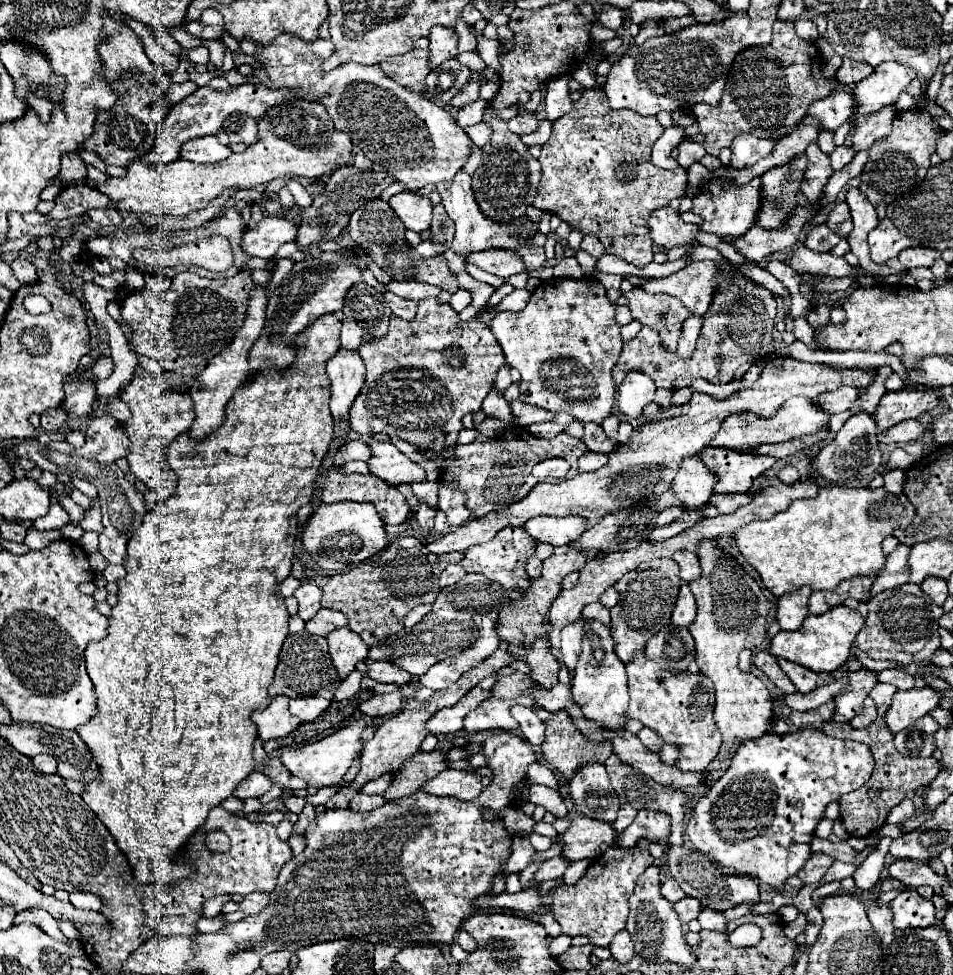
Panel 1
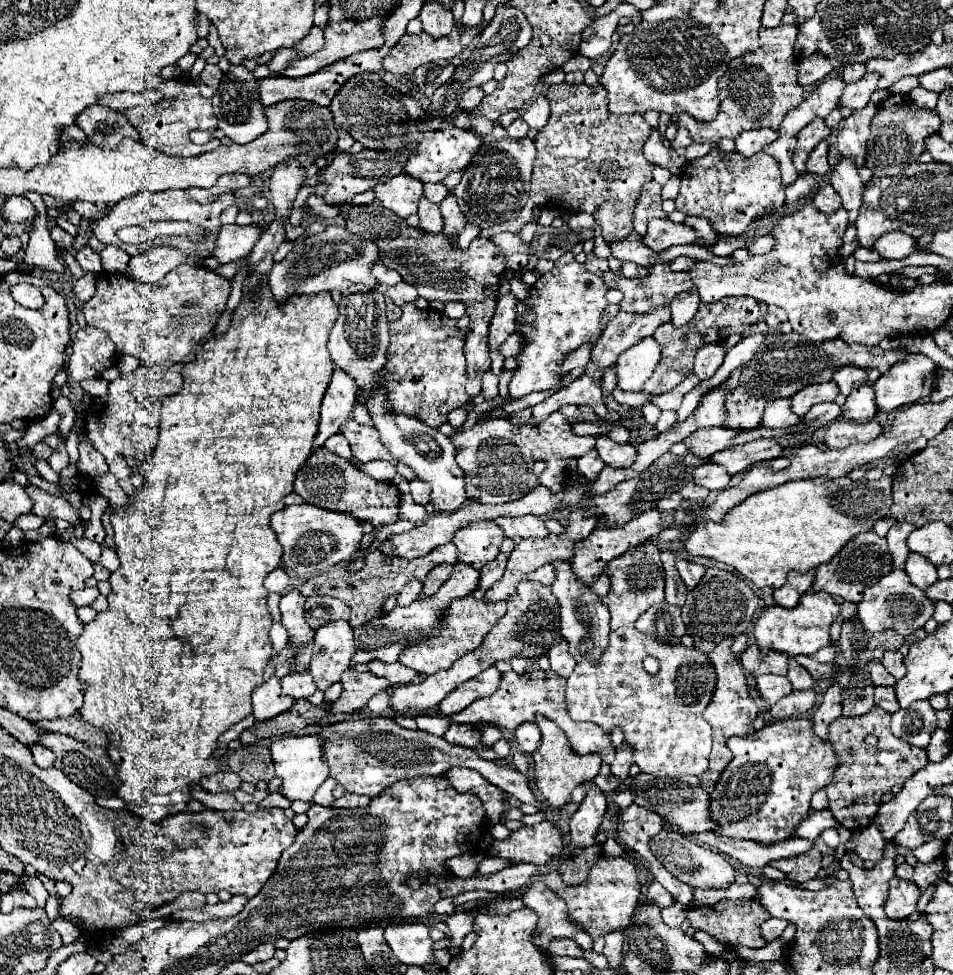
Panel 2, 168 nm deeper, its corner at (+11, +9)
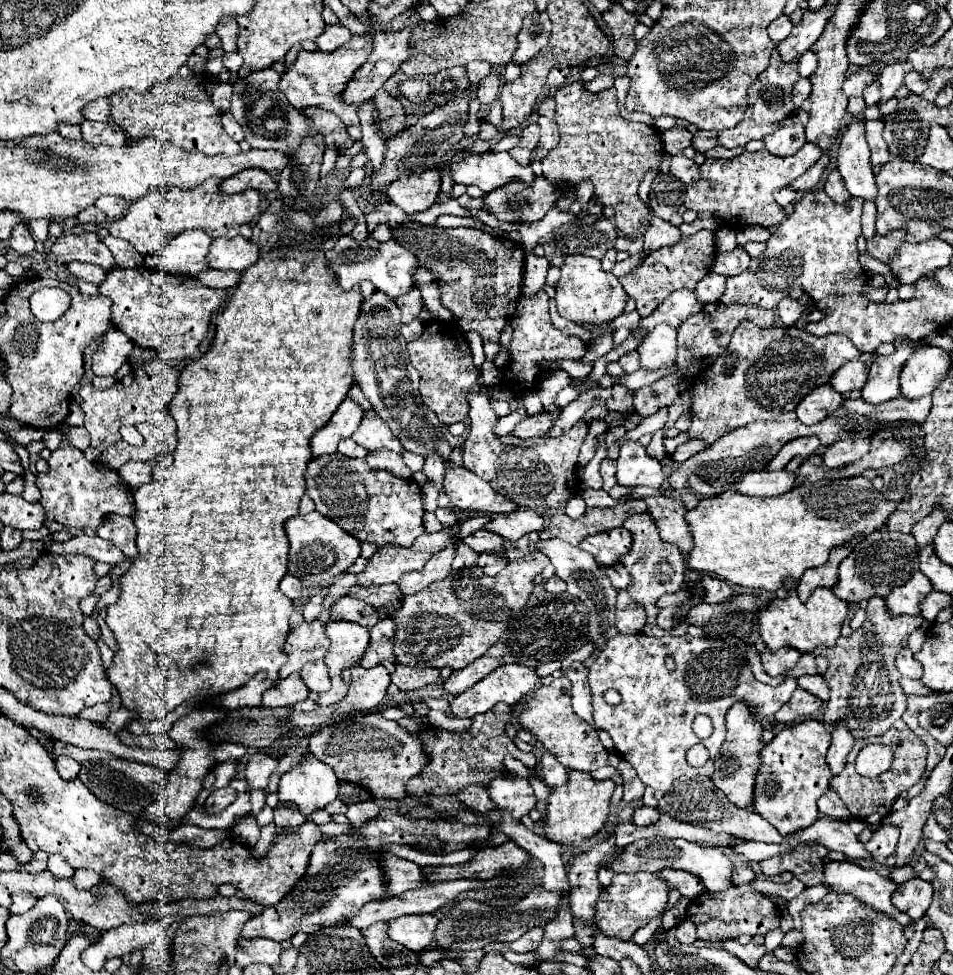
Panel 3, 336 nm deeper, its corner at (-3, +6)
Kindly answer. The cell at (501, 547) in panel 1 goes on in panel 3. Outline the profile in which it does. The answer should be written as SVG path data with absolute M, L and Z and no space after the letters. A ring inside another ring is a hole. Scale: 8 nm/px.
M480 529L468 537L462 539L462 543L466 543L468 547L472 547L474 551L478 553L498 553L504 557L504 549L502 549L502 537L486 531L486 529Z

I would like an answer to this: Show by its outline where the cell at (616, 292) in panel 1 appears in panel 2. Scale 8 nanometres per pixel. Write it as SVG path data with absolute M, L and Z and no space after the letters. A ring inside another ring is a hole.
M590 252L590 254L586 256L584 266L586 266L586 270L590 270L590 272L594 272L594 274L600 274L600 276L604 276L604 272L610 270L610 268L608 268L608 260L598 258L594 252Z

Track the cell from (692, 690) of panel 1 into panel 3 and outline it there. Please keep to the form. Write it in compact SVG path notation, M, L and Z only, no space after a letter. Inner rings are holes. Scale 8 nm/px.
M618 633L612 639L608 639L600 657L590 667L588 679L590 679L590 687L592 687L592 695L594 695L594 723L596 723L596 727L604 729L612 737L616 751L620 753L620 757L624 761L628 761L636 769L636 773L644 785L664 791L664 793L670 789L672 781L682 775L692 777L692 775L712 775L714 773L714 763L716 763L716 759L719 759L722 743L726 739L726 711L734 703L746 703L750 707L754 719L762 721L766 717L772 717L784 703L788 703L788 699L792 697L792 693L796 689L796 679L792 679L792 677L786 679L780 687L770 687L770 685L756 681L746 657L742 655L742 651L738 647L720 645L718 641L714 641L710 637L692 637L692 635L684 635L684 637L666 635L666 637L658 639L658 637L642 635L642 633L636 633L636 635ZM666 657L674 659L672 671L668 671L664 665ZM608 689L616 689L622 695L622 701L618 705L608 705L604 701L602 695ZM700 713L708 715L712 719L714 731L708 739L704 739L704 745L710 751L710 759L704 767L696 769L686 763L686 751L692 745L700 743L700 739L692 731L692 721Z

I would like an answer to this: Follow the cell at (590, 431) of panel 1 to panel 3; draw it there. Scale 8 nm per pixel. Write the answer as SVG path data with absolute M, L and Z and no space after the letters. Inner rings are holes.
M624 441L620 457L616 461L618 485L624 487L662 487L666 477L662 465L648 457L644 447L638 441Z

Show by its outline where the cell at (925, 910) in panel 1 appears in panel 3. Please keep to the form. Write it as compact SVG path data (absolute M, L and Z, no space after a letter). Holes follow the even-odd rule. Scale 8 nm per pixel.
M912 877L910 881L896 887L892 895L892 903L902 913L910 915L914 921L924 917L930 901L932 901L932 885L920 877Z

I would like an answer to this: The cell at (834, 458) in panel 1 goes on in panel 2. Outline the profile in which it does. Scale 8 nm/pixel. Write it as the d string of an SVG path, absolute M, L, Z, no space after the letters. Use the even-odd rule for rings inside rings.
M864 384L852 386L852 392L846 398L846 404L842 408L842 420L854 420L854 422L868 422L876 414L874 404L874 390Z

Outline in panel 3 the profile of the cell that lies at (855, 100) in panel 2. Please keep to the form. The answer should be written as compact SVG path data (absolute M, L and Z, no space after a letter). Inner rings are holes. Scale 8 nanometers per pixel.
M900 61L900 63L892 63L892 65L886 65L880 73L880 85L882 85L882 101L894 97L896 89L904 85L904 75L910 71L910 63L906 61Z

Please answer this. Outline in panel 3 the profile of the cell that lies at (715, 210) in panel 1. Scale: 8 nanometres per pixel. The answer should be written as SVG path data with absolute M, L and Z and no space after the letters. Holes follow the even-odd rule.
M806 143L798 153L790 157L770 155L766 149L762 151L744 151L732 159L706 159L700 165L700 181L686 191L684 205L696 213L712 213L720 217L726 225L746 227L746 225L762 225L774 227L786 219L786 211L774 201L774 189L786 187L796 177L800 177L816 159L824 155L822 149L814 147L814 143Z

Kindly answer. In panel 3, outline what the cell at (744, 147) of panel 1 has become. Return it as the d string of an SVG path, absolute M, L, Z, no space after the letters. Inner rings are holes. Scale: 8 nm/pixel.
M792 125L792 127L780 127L778 131L774 131L772 135L764 137L766 149L772 155L778 157L788 157L794 155L804 143L806 143L806 135L804 135L804 125Z

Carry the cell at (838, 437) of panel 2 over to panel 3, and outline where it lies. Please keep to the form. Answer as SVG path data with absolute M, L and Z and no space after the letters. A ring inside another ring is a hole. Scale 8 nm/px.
M848 439L834 443L822 451L822 461L830 469L842 469L870 451L870 439Z

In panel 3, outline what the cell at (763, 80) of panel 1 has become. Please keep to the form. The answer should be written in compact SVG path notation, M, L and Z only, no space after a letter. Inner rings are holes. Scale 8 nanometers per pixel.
M774 49L772 53L772 61L768 65L768 69L752 83L752 87L748 89L748 97L750 97L750 103L748 103L748 109L744 113L744 119L734 127L734 129L728 129L728 131L720 131L718 133L718 141L716 141L716 133L708 133L708 131L698 131L692 139L694 147L698 151L708 151L708 149L714 149L718 143L722 147L738 147L738 145L746 145L748 141L752 139L762 139L764 135L770 135L774 133L782 121L786 117L790 117L794 113L794 103L790 99L792 95L792 87L794 83L800 79L798 75L798 63L782 63L782 57L780 53Z

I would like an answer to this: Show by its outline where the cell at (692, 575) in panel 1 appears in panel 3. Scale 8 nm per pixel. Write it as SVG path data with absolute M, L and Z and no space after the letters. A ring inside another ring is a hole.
M704 575L702 577L702 587L706 591L706 603L726 603L732 599L732 589L726 581L722 579L716 579L716 577L710 577L710 575Z

